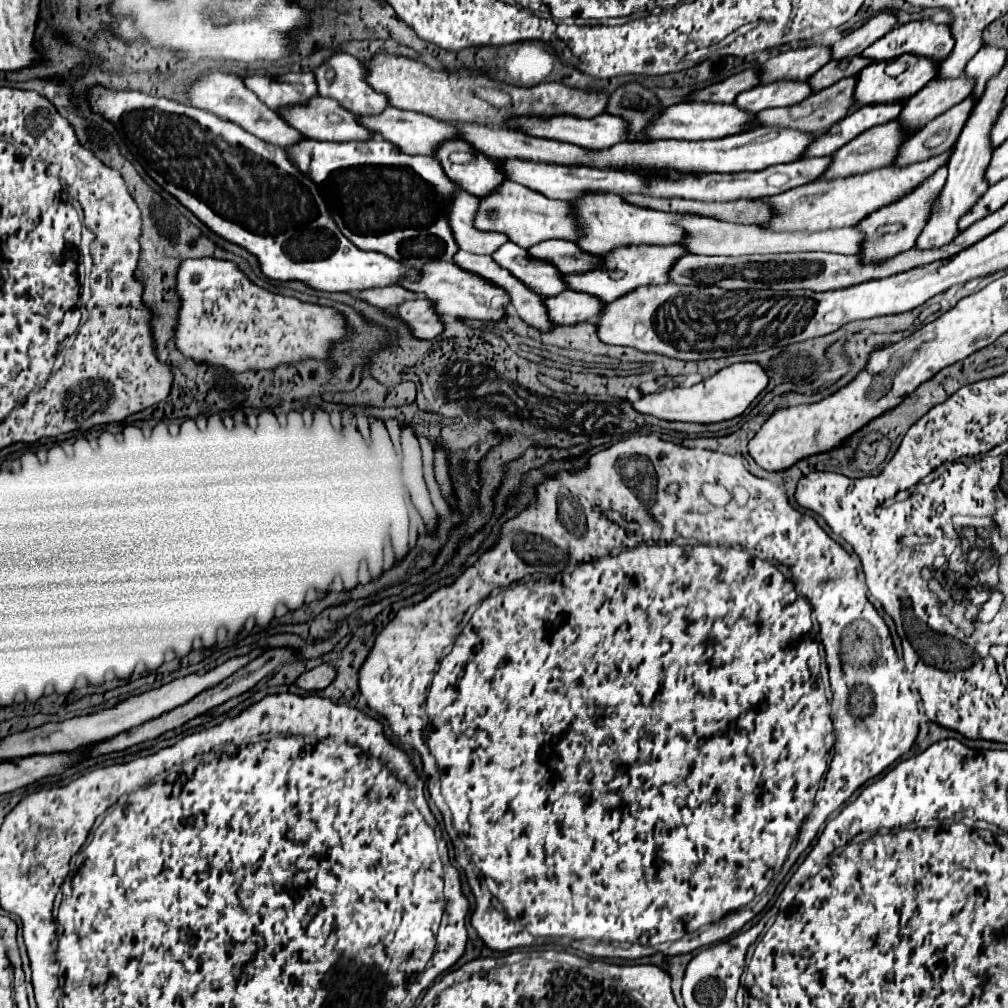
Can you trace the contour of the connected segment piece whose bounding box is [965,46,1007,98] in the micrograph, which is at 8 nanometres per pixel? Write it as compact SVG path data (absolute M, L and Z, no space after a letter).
M981 46L981 50L967 62L967 76L975 78L975 90L973 94L979 98L985 90L985 82L995 76L1003 62L1007 60L1007 52L1003 48L995 48L995 46Z

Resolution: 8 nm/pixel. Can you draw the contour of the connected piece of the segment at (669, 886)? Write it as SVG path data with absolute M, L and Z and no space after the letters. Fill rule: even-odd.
M649 434L649 436L629 436L629 438L627 438L627 440L621 440L621 442L617 442L617 444L613 444L613 446L611 446L611 448L607 448L607 450L603 450L603 452L599 452L599 454L595 454L595 456L591 456L591 460L589 460L589 464L587 464L587 468L583 468L583 470L579 470L579 472L575 472L575 474L567 474L567 472L563 472L563 474L561 474L561 476L559 476L559 478L555 478L555 480L547 480L547 482L545 482L545 484L541 484L541 486L539 486L539 494L537 494L537 504L535 504L535 506L531 506L531 508L527 508L527 510L525 510L525 512L521 512L521 514L519 514L519 516L517 516L517 518L515 518L515 520L511 520L511 522L507 522L507 524L505 524L505 526L503 526L503 528L501 528L501 536L517 536L517 538L501 538L501 540L499 540L499 542L497 542L497 544L495 544L495 548L493 548L493 550L491 550L491 552L487 552L487 554L483 554L483 558L481 558L481 560L479 560L479 562L477 562L477 564L475 564L475 566L471 566L471 568L467 568L467 570L465 570L465 572L463 572L463 574L461 574L461 576L459 576L459 578L457 578L457 580L455 580L455 584L451 584L451 586L445 586L445 588L439 588L439 590L435 590L435 592L433 592L433 594L431 594L431 596L429 596L429 598L427 598L427 600L423 600L423 602L419 602L419 604L415 604L415 606L407 606L407 608L403 608L403 610L399 610L399 614L397 614L397 616L395 616L395 618L393 618L393 620L391 620L391 622L389 622L389 624L387 624L387 626L385 626L385 628L383 628L383 630L381 630L381 632L379 632L379 636L377 636L377 640L375 640L375 646L373 646L373 650L371 650L371 654L369 654L369 656L367 656L367 660L365 660L365 664L363 664L363 668L361 668L361 672L359 672L359 686L361 686L361 694L363 694L363 696L365 696L365 700L367 700L367 704L369 704L369 708L373 708L373 710L375 710L375 712L377 712L377 714L383 714L383 716L385 716L385 720L387 720L387 722L389 722L389 728L391 728L391 730L393 730L393 734L395 734L395 738L397 738L397 740L399 740L399 742L401 742L401 744L409 744L409 746L411 746L411 748L415 748L415 750L417 750L417 752L419 752L419 754L421 754L421 758L423 758L423 760L429 760L429 758L431 758L431 754L433 754L433 756L435 756L435 760L437 760L437 764L439 764L439 774L437 774L437 768L423 768L423 772L425 772L425 778L427 778L427 788L429 788L429 792L431 792L431 794L433 794L433 792L437 792L437 790L439 790L439 788L440 788L440 789L441 789L441 794L443 794L443 798L445 798L445 800L444 800L444 801L445 801L445 807L444 807L444 808L439 808L439 810L440 810L440 812L441 812L441 813L442 813L442 816L443 816L443 824L444 824L444 829L445 829L445 831L446 831L446 834L447 834L447 836L448 836L448 838L449 838L449 840L450 840L450 841L451 841L451 843L452 843L452 845L453 845L453 846L454 846L454 847L455 847L455 850L456 850L456 852L457 852L457 863L458 863L458 865L459 865L459 867L460 867L460 868L462 868L462 870L463 870L463 872L464 872L464 874L465 874L465 876L467 876L467 882L469 882L469 886L471 886L471 890L473 890L473 894L475 894L475 900L477 900L477 908L475 908L475 912L473 912L473 916L471 916L471 924L473 924L473 928L475 928L475 930L477 930L477 934L479 934L479 938L481 938L481 940L483 940L483 942L485 942L485 944L487 944L487 946L489 946L489 948L491 948L491 950L497 950L497 952L505 952L505 950L511 950L511 948L517 948L517 946L533 946L533 945L534 945L534 941L543 941L543 939L545 939L545 938L547 938L547 937L549 937L549 939L550 939L550 938L551 938L551 939L552 939L552 938L555 938L555 936L557 936L557 937L556 937L556 938L555 938L555 939L558 939L558 940L559 940L559 942L558 942L558 943L561 943L561 944L560 944L560 945L561 945L561 946L563 946L563 947L564 947L564 944L566 944L566 945L565 945L565 946L566 946L566 947L567 947L567 946L575 946L575 947L579 947L579 949L580 949L580 950L581 950L581 949L582 949L582 948L583 948L583 946L584 946L584 953L585 953L585 954L587 954L587 955L589 955L589 956L592 956L592 957L595 957L595 958L621 958L621 959L623 959L623 960L635 960L635 958L643 958L643 956L649 956L649 954L655 954L655 952L663 952L663 954L687 954L687 952L693 952L693 950L697 950L697 948L701 948L701 946L711 946L711 944L715 944L715 942L719 942L719 940L723 940L723 938L729 938L729 936L731 936L731 934L735 934L735 932L739 932L739 930L741 930L741 928L743 928L743 926L745 926L745 924L747 924L747 922L749 922L749 920L751 920L751 918L755 918L755 916L757 916L757 914L759 914L759 912L761 912L761 910L763 910L763 908L765 908L765 904L768 904L768 902L769 902L769 901L770 901L770 900L771 900L771 898L772 898L772 897L773 897L773 895L774 895L774 893L775 893L775 891L776 891L776 888L777 888L777 886L778 886L778 885L779 885L779 883L781 883L781 882L782 882L782 880L783 880L783 879L784 879L784 877L785 877L785 876L786 876L786 875L787 875L787 873L788 873L788 872L789 872L789 870L790 870L790 869L791 869L791 867L792 867L792 866L793 866L793 865L794 865L794 864L795 864L795 863L796 863L796 861L797 861L797 859L798 859L798 858L799 858L799 856L800 856L800 855L801 855L801 854L802 854L802 853L803 853L803 852L804 852L804 851L805 851L805 850L806 850L806 849L807 849L807 848L808 848L808 847L809 847L809 846L810 846L810 845L811 845L811 843L812 843L812 841L813 841L813 840L814 840L814 839L815 839L815 836L817 836L817 834L818 834L818 832L819 832L819 830L820 830L820 829L821 829L821 826L823 826L823 824L824 824L824 822L825 822L825 820L826 820L826 818L827 818L827 817L828 817L828 815L829 815L829 813L830 813L830 812L835 812L835 810L837 810L837 808L839 808L839 806L843 806L843 804L845 804L845 802L847 802L847 800L849 800L849 798L851 798L851 794L853 794L853 792L855 792L855 790L857 790L857 788L861 788L861 786L863 786L863 784L865 784L865 782L867 782L867 780L871 780L871 778L875 778L875 776L877 776L877 774L881 774L881 772L883 772L883 770L885 770L885 768L887 768L887 766L891 766L891 764L893 764L893 762L895 762L895 760L897 760L897 758L899 758L899 756L901 756L901 754L905 754L905 752L907 752L907 750L909 750L909 748L911 748L911 746L913 746L913 742L915 742L915 738L917 738L917 732L919 732L919 694L917 694L917 690L913 690L913 688L911 688L911 682L909 682L909 680L905 680L905 672L903 672L903 668L901 668L901 666L899 666L899 658L897 658L897 652L895 652L895 648L893 648L893 642L891 642L891 634L889 634L889 630L887 630L887 626L885 626L885 622L883 622L883 620L881 620L881 616L879 616L879 614L877 614L877 610L875 610L875 608L873 608L873 604L871 604L871 602L869 602L869 600L867 600L867 584L865 584L865 583L866 583L866 579L865 579L865 580L863 580L863 574L864 574L864 572L863 572L863 569L862 569L862 566L861 566L861 562L860 562L860 560L859 560L859 559L858 559L858 558L857 558L857 557L856 557L856 558L851 558L851 556L849 556L849 554L847 554L847 552L845 552L845 550L843 550L843 548L841 548L841 546L839 546L839 544L837 544L837 542L835 542L835 540L831 540L831 538L829 538L829 536L827 536L827 534L825 534L825 530L823 530L823 528L821 528L821 526L819 526L819 524L817 524L817 522L815 522L815 520L813 520L813 518L811 518L811 516L809 516L809 514L803 514L803 512L799 512L799 510L797 510L797 508L793 508L793 506L791 506L791 504L789 504L789 500L787 500L787 494L785 494L785 490L783 490L783 488L779 488L779 486L777 486L777 484L773 484L773 482L769 482L769 480L763 480L763 478L757 478L757 476L753 476L753 474L751 474L751 472L749 472L749 470L747 470L747 468L745 468L745 464L743 464L743 460L741 460L741 458L737 458L737 456L729 456L729 454L721 454L721 452L711 452L711 450L701 450L701 448L683 448L683 446L677 446L677 444L673 444L673 442L665 442L665 440L661 440L661 438L657 438L657 436L655 436L655 434ZM641 468L647 468L647 470L655 470L655 476L653 476L653 474L649 474L649 480L651 480L651 484L653 484L653 486L649 486L649 488L645 488L645 492L643 492L643 494L641 494ZM705 482L719 482L719 484L721 484L721 486L727 486L727 490L733 490L733 488L737 488L737 486L741 486L741 488L745 488L745 490L747 490L747 492L749 492L749 500L747 500L747 504L745 504L745 506L739 506L739 504L737 504L737 502L731 502L731 504L727 504L727 506L725 506L725 508L717 508L717 506L713 506L713 504L709 504L709 502L707 502L707 500L705 500L705 498L703 498L703 492L701 492L701 486L703 486L703 484L705 484ZM679 536L683 536L683 538L695 538L695 540L697 540L697 542L705 542L705 544L701 544L701 546L697 546L697 548L695 548L695 546L675 546L675 544L669 544L669 542L673 542L673 540L675 540L675 538L679 538ZM633 538L643 538L643 542L651 542L651 540L653 540L653 542L655 542L655 544L653 544L653 542L651 542L651 544L641 544L641 542L639 542L639 544L633 544L633 546L635 546L635 548L633 548L633 546L631 546L631 548L629 548L629 542L631 542L631 540L633 540ZM707 546L719 546L719 548L721 548L721 552L719 552L719 554L717 554L717 552L715 552L715 556L713 556L713 558L711 558L711 556L709 556L709 554L707 554ZM613 548L617 548L617 552L619 552L619 550L621 550L621 552L619 552L619 554L615 554L615 556L611 556L611 550L613 550ZM783 566L787 566L787 568L789 568L789 572L791 572L791 582L793 582L793 586L791 586L791 582L787 582L787 576L785 576L785 574L783 574ZM531 580L539 580L539 582L541 582L541 584L543 584L543 586L545 586L545 590L543 590L543 592L539 592L539 594L537 594L537 592L535 592L535 586L531 586ZM471 606L477 606L477 610L475 610L475 612L473 612L473 616L471 616L471 620L469 620L469 624L467 624L467 626L465 626L465 628L463 628L463 630L461 630L461 632L459 632L459 630L457 630L457 628L459 628L459 624L461 624L461 622L463 622L463 616L465 616L465 612L467 612L467 610L469 610L469 608L471 608ZM717 622L723 622L723 624L725 624L725 630L721 630L721 634L713 634L713 626L715 626L715 624L717 624ZM813 624L819 624L819 634L821 634L821 644L823 644L823 648L825 648L825 656L827 656L827 658L837 658L837 660L835 660L835 664L831 664L831 662L827 662L827 664L829 664L829 682L831 682L831 692L833 692L833 700L831 700L831 707L830 707L830 704L828 704L828 700L827 700L827 698L826 698L826 696L825 696L825 692L824 692L824 690L823 690L823 689L822 689L822 688L820 688L820 687L818 687L818 686L817 686L817 684L816 684L816 682L815 682L815 679L814 679L814 678L812 678L812 677L811 677L811 676L815 676L815 678L817 678L817 674L819 674L819 664L821 664L821 656L819 656L819 640L817 640L817 636L815 636L815 632L813 632ZM451 644L453 644L453 648L451 648L451 652L449 652L449 654L447 654L447 656L445 656L445 658L443 658L443 650L445 650L445 648L447 648L447 646L451 646ZM833 738L835 738L835 756L833 756L833 760L831 760L831 766L829 766L829 770L827 770L827 758L829 758L829 752L831 752L831 748L833 748Z

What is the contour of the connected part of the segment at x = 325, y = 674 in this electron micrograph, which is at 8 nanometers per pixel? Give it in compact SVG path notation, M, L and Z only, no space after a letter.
M321 664L321 666L301 674L295 684L301 690L311 692L311 690L323 690L323 688L327 688L333 680L335 680L335 668L331 664Z

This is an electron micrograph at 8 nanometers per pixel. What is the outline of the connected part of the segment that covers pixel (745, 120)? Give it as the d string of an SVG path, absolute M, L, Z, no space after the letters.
M683 102L663 110L657 122L647 128L647 134L653 140L715 140L727 138L731 134L741 134L743 130L753 130L751 122L755 122L753 114L745 114L745 110L735 108L733 104L711 104L711 102Z

